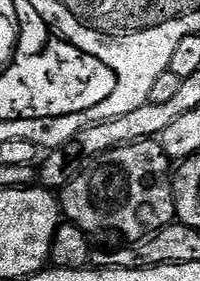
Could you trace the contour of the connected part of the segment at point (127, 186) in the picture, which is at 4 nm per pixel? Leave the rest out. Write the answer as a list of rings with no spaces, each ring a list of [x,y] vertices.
[[[157,139],[121,144],[95,164],[98,165],[95,168],[87,167],[60,192],[63,217],[69,223],[80,226],[80,230],[84,230],[84,234],[90,237],[95,245],[109,246],[111,249],[129,246],[154,235],[164,226],[175,223],[172,161],[166,157]]]

